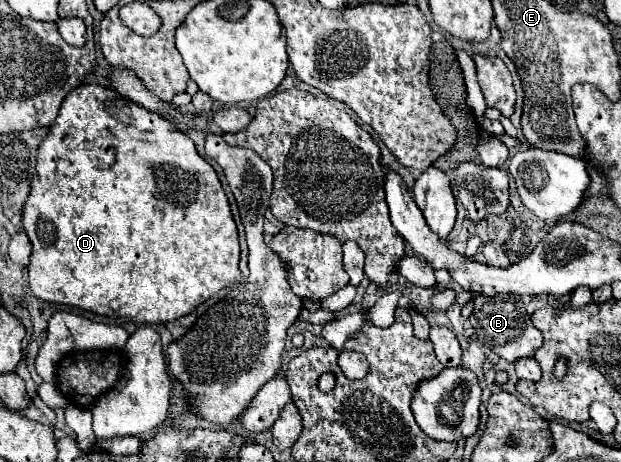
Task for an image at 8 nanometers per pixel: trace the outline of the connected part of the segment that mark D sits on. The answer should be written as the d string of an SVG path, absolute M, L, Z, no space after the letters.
M81 84L63 100L55 124L49 128L47 138L39 146L37 172L33 176L31 194L23 204L23 230L33 244L29 264L29 288L33 296L45 302L69 304L83 310L91 310L101 316L127 318L133 320L135 324L161 324L193 312L201 302L217 294L221 288L241 282L241 272L237 268L239 264L237 226L233 222L227 196L213 166L197 154L193 140L179 128L173 128L169 120L161 120L161 116L153 116L153 112L137 108L137 104L133 104L119 92L99 88L95 84Z

